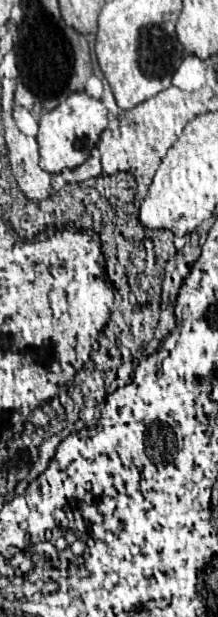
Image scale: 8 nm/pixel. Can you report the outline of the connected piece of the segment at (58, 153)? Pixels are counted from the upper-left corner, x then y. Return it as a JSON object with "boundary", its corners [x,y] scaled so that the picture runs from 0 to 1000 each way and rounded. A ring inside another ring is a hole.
{"boundary":[[[385,149],[321,152],[266,175],[202,185],[183,194],[174,211],[174,233],[183,233],[183,272],[229,282],[275,282],[294,272],[358,272],[376,269],[422,240],[450,233],[468,211],[495,204],[495,178],[459,162],[413,159]]]}

